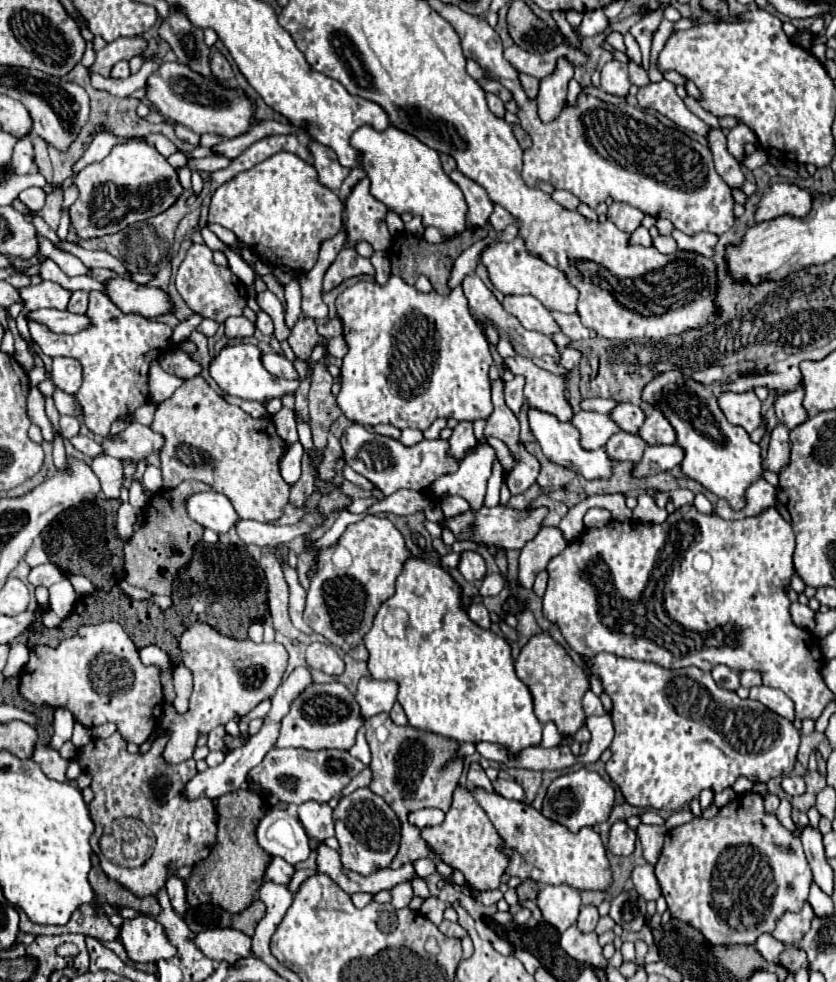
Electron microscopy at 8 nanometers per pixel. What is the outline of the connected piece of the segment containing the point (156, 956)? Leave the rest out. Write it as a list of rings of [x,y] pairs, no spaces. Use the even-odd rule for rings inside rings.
[[[144,913],[134,919],[124,919],[118,939],[122,941],[128,957],[136,963],[154,963],[176,955],[176,947],[166,939],[164,927]]]

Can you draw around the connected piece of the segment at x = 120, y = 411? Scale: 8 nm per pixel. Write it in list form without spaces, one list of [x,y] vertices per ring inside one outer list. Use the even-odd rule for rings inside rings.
[[[92,291],[86,315],[90,315],[94,327],[76,335],[58,335],[46,325],[28,317],[28,331],[32,341],[40,345],[50,357],[74,357],[84,369],[84,383],[72,397],[82,409],[82,423],[96,435],[108,437],[116,419],[126,419],[136,407],[148,401],[148,365],[150,359],[170,349],[172,329],[164,323],[150,321],[142,315],[130,315],[120,311],[104,293]]]

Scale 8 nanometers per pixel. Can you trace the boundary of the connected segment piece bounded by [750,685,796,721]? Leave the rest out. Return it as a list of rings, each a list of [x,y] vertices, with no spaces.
[[[766,685],[752,687],[752,689],[750,689],[750,699],[760,701],[760,703],[766,705],[770,711],[778,713],[780,717],[784,717],[784,719],[788,719],[788,721],[794,721],[794,719],[796,719],[792,699],[788,699],[786,695],[782,695],[782,691],[778,691],[778,689],[772,689],[772,687],[766,687]]]

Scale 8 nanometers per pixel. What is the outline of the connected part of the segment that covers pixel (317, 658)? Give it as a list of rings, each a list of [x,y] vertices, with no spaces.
[[[310,643],[306,649],[306,663],[310,669],[320,669],[328,675],[340,675],[344,671],[344,661],[332,645]]]

